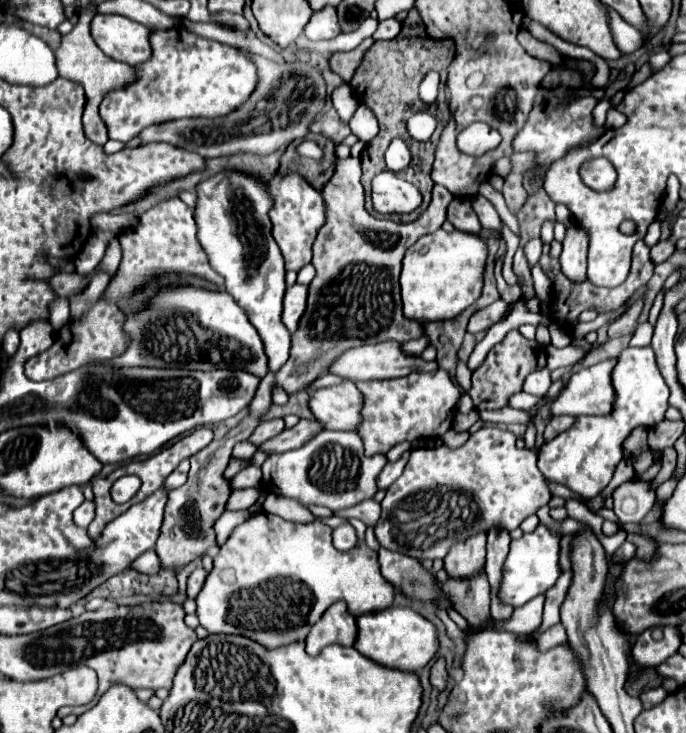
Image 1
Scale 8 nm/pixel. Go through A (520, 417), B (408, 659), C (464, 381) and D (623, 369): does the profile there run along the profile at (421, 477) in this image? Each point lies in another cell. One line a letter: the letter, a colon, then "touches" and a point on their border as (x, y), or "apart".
A: touches (494, 424)
B: apart
C: apart
D: touches (539, 468)

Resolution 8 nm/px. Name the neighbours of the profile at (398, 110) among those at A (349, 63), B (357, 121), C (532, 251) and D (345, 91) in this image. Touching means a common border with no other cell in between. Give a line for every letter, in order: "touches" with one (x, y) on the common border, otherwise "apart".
A: touches (361, 62)
B: touches (375, 117)
C: apart
D: touches (354, 92)

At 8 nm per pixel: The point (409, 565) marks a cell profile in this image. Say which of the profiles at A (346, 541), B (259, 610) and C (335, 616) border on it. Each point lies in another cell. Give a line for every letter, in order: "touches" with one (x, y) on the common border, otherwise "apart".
A: apart
B: touches (379, 565)
C: apart

